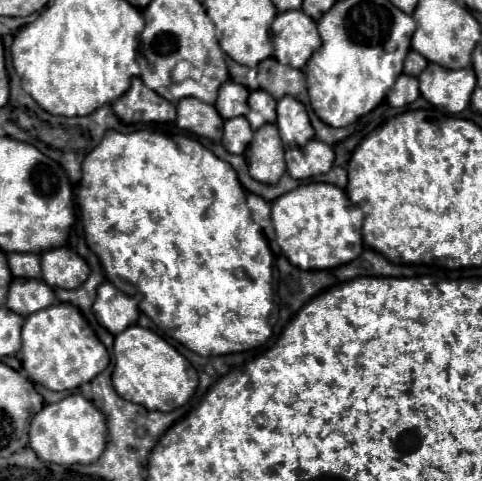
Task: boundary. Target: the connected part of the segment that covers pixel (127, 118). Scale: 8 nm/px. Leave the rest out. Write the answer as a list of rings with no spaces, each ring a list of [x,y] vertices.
[[[133,78],[127,94],[111,104],[115,116],[127,124],[147,124],[147,122],[173,122],[175,106],[147,88],[141,78]]]

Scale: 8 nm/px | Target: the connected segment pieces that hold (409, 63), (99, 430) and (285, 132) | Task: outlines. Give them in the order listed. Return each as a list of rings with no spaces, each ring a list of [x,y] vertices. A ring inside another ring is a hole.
[[[411,50],[411,52],[407,54],[407,58],[405,58],[403,72],[405,72],[405,74],[411,74],[411,76],[419,76],[419,74],[425,70],[425,66],[427,66],[427,60],[425,60],[419,52]]]
[[[71,394],[57,404],[43,406],[43,410],[33,418],[29,430],[29,446],[35,450],[35,454],[55,464],[91,464],[103,454],[105,442],[105,416],[81,394]]]
[[[295,98],[277,102],[277,130],[285,146],[305,146],[313,138],[313,128],[305,106]]]

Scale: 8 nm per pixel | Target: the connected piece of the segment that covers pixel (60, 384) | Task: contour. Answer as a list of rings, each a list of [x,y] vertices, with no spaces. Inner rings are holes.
[[[53,304],[35,314],[29,314],[23,324],[23,348],[19,352],[21,364],[33,382],[49,390],[75,390],[93,380],[109,364],[107,348],[99,342],[87,320],[73,304]]]

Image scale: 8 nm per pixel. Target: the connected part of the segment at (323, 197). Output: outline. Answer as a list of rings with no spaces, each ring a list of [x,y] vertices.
[[[301,184],[299,188],[275,198],[271,202],[271,220],[277,232],[277,244],[289,262],[301,270],[327,270],[349,264],[363,252],[363,212],[333,184]]]

